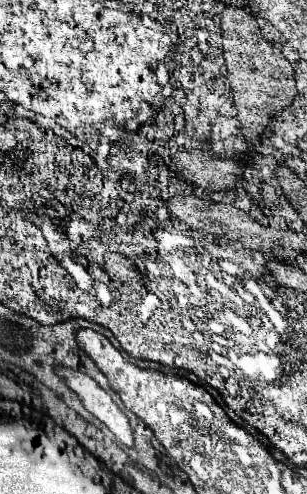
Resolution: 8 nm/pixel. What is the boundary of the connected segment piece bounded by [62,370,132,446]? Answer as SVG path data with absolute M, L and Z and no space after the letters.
M62 372L68 378L70 388L78 394L88 412L92 412L98 420L102 420L124 446L132 446L132 428L128 424L126 414L112 402L112 398L86 374L82 372Z

